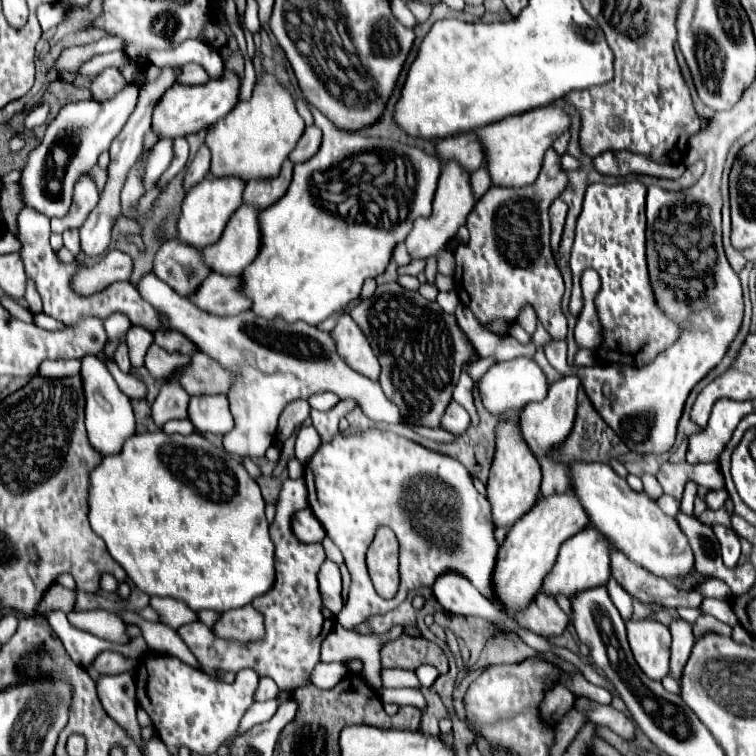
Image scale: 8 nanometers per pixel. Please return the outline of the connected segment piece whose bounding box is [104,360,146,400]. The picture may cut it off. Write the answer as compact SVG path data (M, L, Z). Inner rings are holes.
M106 360L104 362L106 366L108 366L108 370L110 370L110 374L114 376L114 380L116 380L116 384L130 396L130 398L144 398L146 396L146 388L138 382L138 380L134 380L134 378L128 378L126 374L122 374L120 372L120 368L116 366L116 362L112 362L112 360Z

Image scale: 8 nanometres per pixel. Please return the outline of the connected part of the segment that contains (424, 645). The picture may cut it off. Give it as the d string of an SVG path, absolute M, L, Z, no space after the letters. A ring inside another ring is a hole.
M402 634L396 640L390 640L380 650L382 666L386 668L404 668L416 670L422 664L440 666L440 674L448 672L448 660L442 648L426 638Z

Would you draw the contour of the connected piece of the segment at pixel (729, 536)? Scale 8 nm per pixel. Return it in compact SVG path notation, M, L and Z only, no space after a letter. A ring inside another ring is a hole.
M714 526L714 532L718 534L718 540L720 540L720 546L722 546L724 564L728 568L734 568L738 564L740 552L742 552L738 532L734 528L728 528L728 526Z

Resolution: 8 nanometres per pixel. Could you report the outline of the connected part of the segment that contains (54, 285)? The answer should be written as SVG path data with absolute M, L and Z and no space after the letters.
M24 208L18 214L18 232L16 238L20 240L22 248L20 248L20 258L24 262L24 270L26 276L36 284L36 290L42 296L44 302L44 312L60 322L68 322L68 324L76 324L82 318L98 318L98 320L106 320L108 316L112 316L114 312L122 312L130 318L132 324L142 326L150 332L162 330L164 324L160 320L160 314L138 294L138 290L130 284L130 282L114 282L110 286L106 286L100 292L94 292L90 296L84 296L80 292L74 290L74 276L80 272L80 268L84 266L80 260L74 260L70 264L60 262L58 254L52 250L50 246L50 220L44 214L38 214L36 210Z

